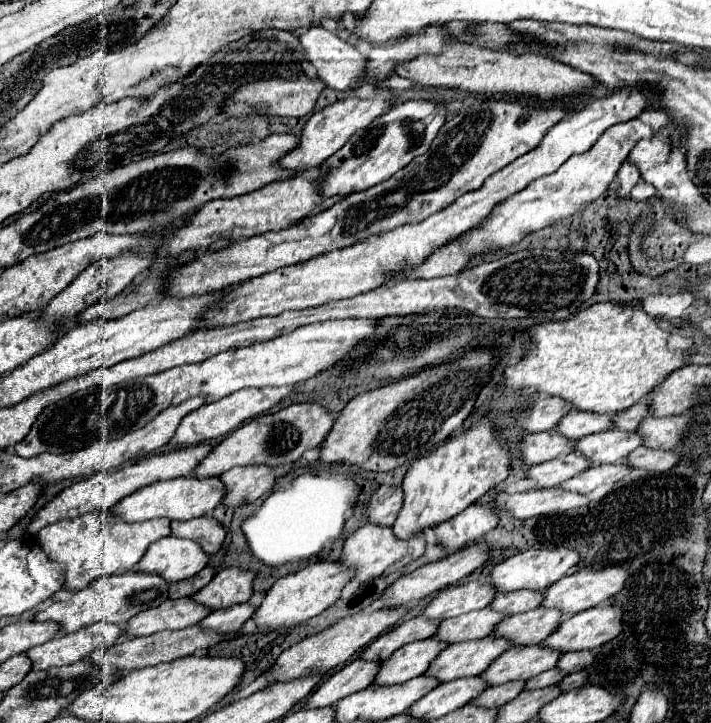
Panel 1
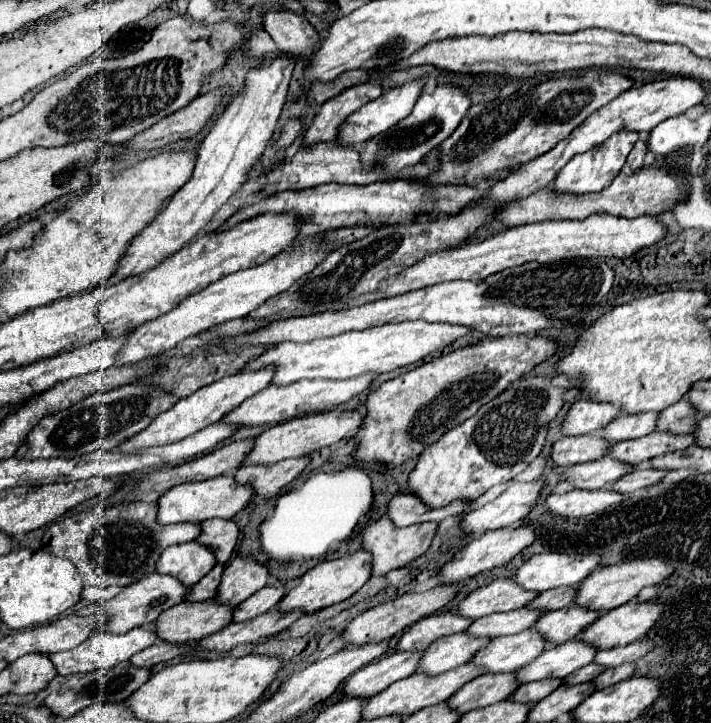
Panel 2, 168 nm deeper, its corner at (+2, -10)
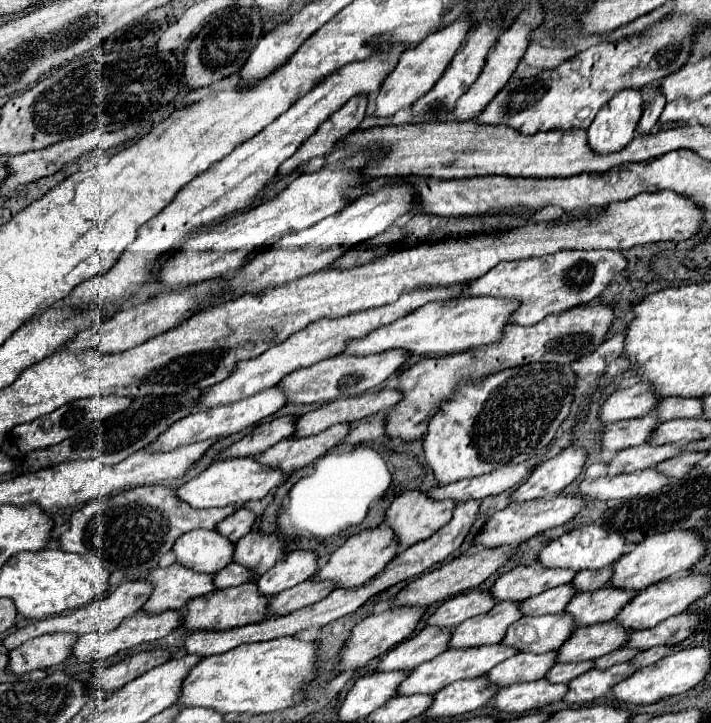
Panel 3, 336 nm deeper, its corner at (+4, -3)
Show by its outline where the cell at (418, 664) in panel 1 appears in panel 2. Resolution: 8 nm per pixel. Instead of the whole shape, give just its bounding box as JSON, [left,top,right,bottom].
[415,632,489,676]

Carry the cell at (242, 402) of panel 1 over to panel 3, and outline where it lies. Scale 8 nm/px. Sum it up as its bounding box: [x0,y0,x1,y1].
[279,349,409,403]

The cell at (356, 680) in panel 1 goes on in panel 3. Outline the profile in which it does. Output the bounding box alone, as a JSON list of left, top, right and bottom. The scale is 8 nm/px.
[377,627,453,671]

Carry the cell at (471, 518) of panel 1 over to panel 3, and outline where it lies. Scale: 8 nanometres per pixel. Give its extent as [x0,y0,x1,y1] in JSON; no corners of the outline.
[511,447,587,503]

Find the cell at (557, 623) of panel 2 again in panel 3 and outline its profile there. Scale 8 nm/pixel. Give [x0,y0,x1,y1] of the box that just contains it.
[565,587,635,625]

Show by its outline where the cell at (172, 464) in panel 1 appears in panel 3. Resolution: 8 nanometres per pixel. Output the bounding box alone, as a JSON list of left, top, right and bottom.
[219,415,297,459]

